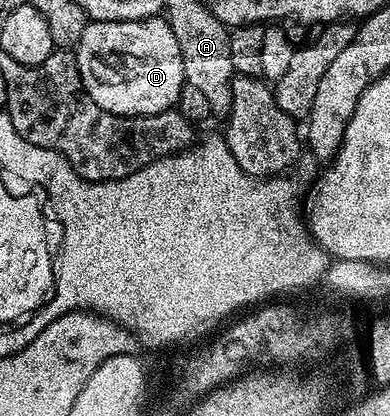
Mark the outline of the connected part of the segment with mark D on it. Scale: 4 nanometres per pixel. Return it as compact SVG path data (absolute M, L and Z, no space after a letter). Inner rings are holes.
M156 16L154 18L144 18L142 22L96 22L94 20L86 23L88 26L82 27L81 33L78 35L79 50L77 49L77 57L79 59L79 75L83 81L83 89L86 94L92 98L97 105L105 108L114 114L126 114L134 116L137 114L156 114L162 110L172 109L179 101L179 94L185 85L183 77L183 65L181 64L181 48L177 44L177 36L173 36L173 28L166 20L166 17Z

